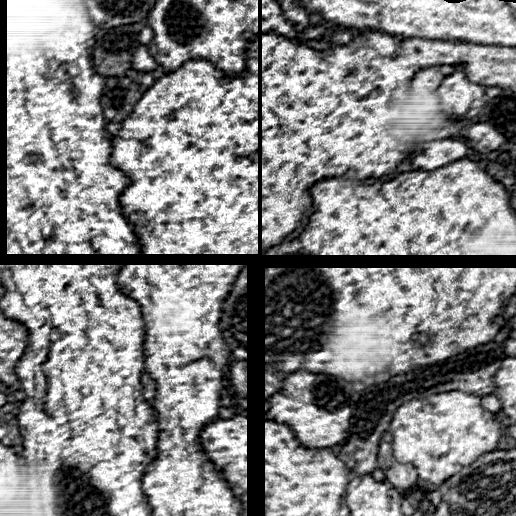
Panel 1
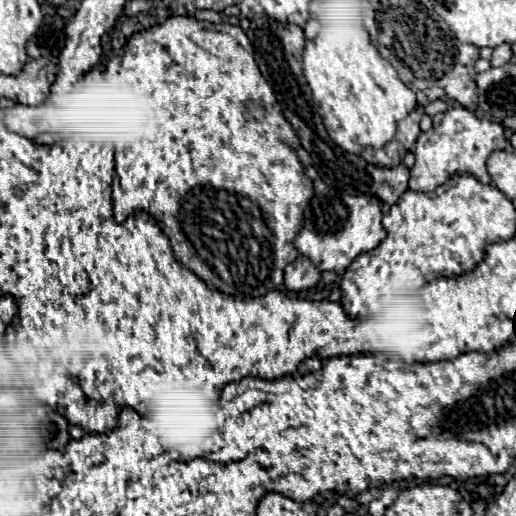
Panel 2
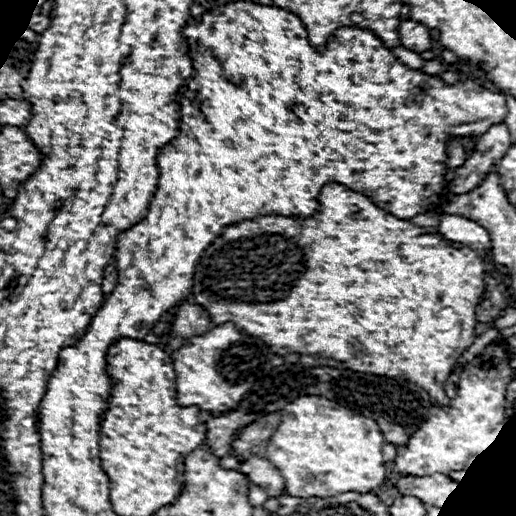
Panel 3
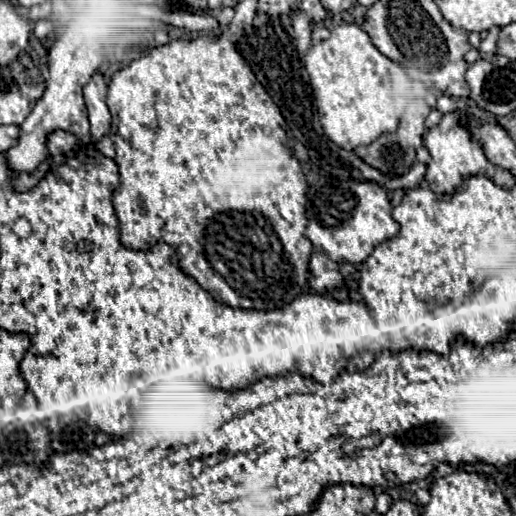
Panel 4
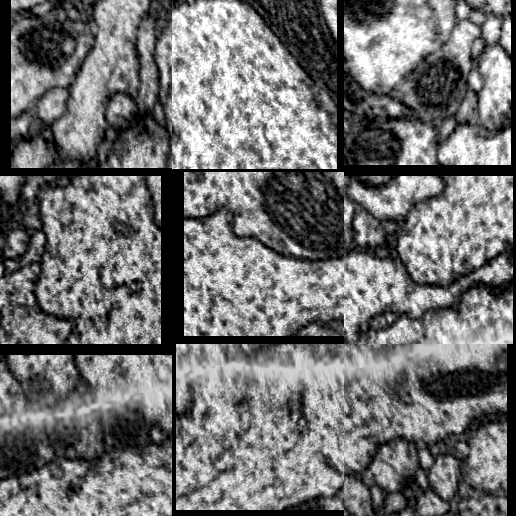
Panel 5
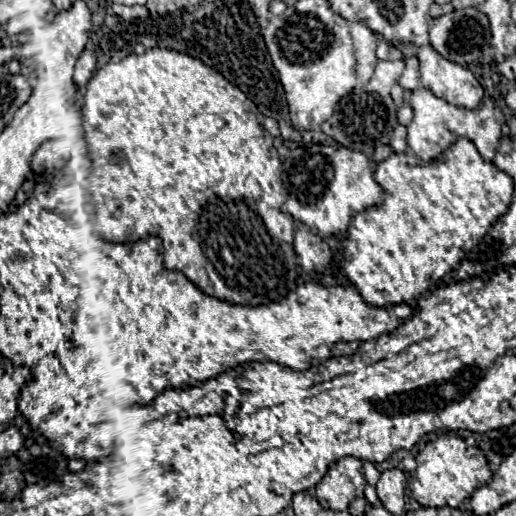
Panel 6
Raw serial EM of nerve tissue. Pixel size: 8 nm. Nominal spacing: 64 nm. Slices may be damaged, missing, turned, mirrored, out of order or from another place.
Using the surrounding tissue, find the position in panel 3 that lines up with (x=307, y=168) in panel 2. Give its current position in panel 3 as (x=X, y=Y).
(x=296, y=358)

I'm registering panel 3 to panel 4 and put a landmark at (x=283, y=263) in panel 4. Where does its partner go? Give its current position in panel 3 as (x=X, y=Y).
(x=222, y=292)

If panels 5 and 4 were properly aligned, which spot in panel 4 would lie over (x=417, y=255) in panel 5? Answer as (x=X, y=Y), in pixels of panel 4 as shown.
(x=378, y=299)

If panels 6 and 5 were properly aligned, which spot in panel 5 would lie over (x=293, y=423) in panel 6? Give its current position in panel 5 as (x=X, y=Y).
(x=344, y=398)

